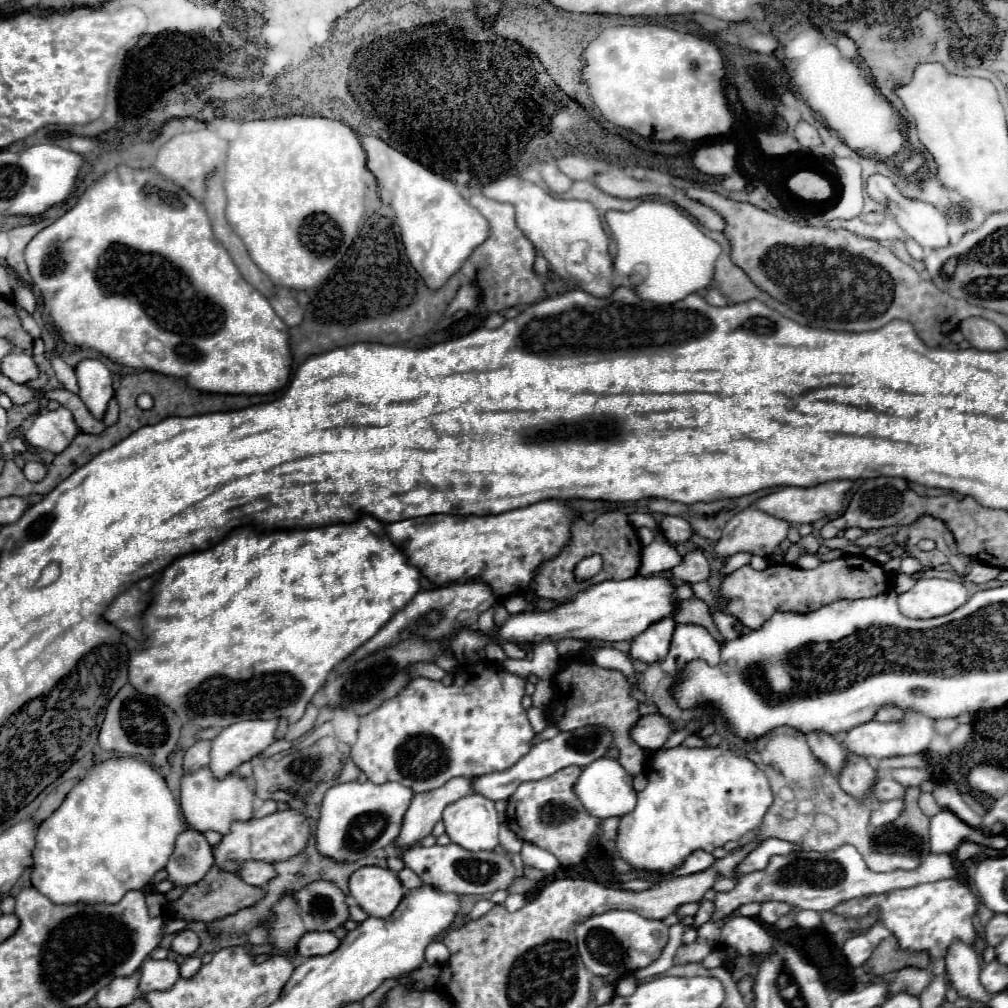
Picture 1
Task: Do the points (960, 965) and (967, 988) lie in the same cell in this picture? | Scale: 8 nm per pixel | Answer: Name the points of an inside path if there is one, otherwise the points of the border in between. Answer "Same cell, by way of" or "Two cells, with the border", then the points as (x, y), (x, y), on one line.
Same cell, by way of (964, 981)

